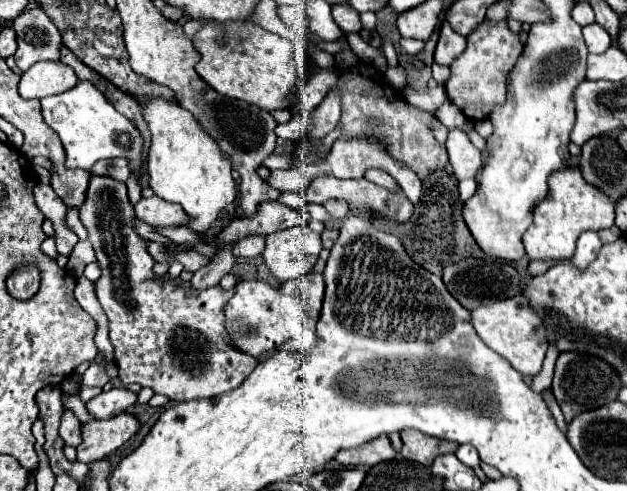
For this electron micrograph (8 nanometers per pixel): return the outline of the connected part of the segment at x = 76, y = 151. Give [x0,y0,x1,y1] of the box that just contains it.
[41,83,143,175]

